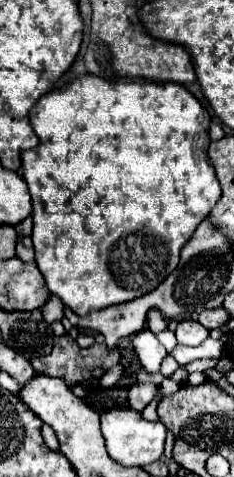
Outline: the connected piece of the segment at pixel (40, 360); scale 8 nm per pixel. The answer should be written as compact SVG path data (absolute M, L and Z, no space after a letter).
M67 333L63 337L57 337L57 343L53 345L51 355L37 357L31 361L33 369L39 375L49 377L61 377L69 387L79 385L85 379L93 377L99 379L107 369L119 363L119 351L107 351L107 345L91 345L87 349L81 349L77 341Z

